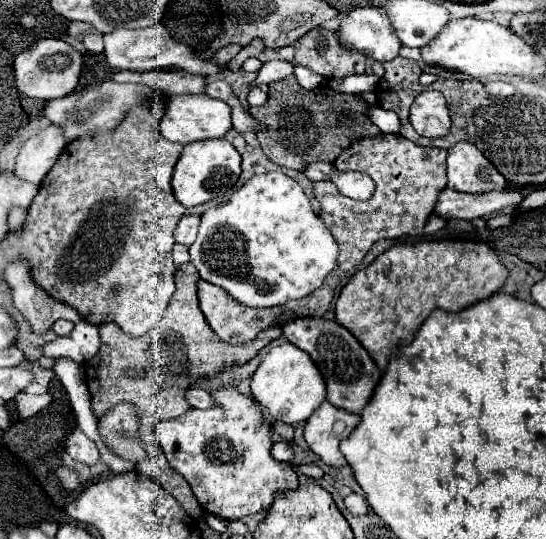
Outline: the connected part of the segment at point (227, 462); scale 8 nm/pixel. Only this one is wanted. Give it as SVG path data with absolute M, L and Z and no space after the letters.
M226 384L222 388L216 388L210 392L212 400L216 402L214 408L198 410L190 408L186 414L164 420L156 424L156 434L160 440L160 446L164 448L164 454L170 462L170 466L186 478L190 484L194 496L198 498L204 512L222 516L226 520L238 520L248 514L256 514L260 510L268 510L272 504L272 496L278 490L296 490L298 488L298 472L290 462L278 462L272 456L272 422L268 422L262 414L260 404L248 396L242 394L236 386Z

